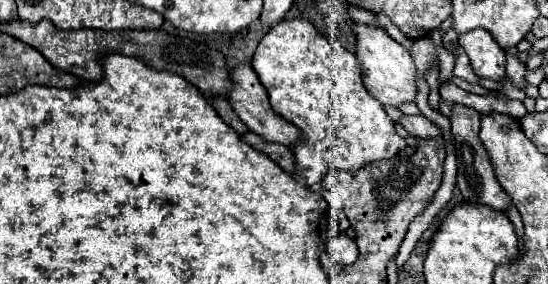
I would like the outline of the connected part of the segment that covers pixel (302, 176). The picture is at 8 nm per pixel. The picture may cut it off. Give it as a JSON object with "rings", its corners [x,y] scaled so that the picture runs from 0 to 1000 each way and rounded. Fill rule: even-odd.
{"rings":[[[553,67],[513,74],[502,95],[495,95],[495,109],[473,144],[458,215],[465,257],[473,264],[480,306],[487,313],[498,391],[549,461],[546,496],[535,511],[538,588],[542,588],[538,623],[553,637],[560,658],[586,644],[586,630],[604,595],[651,602],[670,574],[714,560],[732,525],[739,525],[739,489],[721,468],[721,433],[706,412],[699,370],[666,320],[651,201],[630,180],[619,151],[597,144],[593,130],[578,130],[578,123],[582,116],[564,74]]]}

